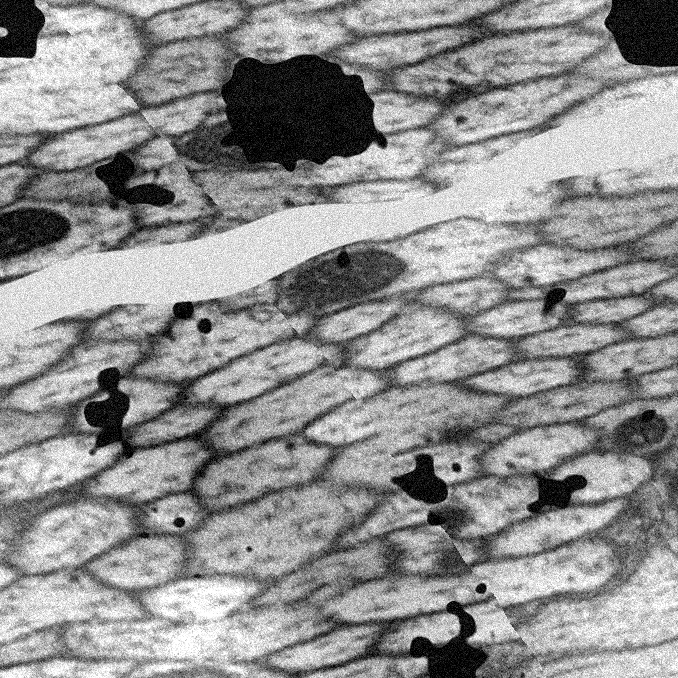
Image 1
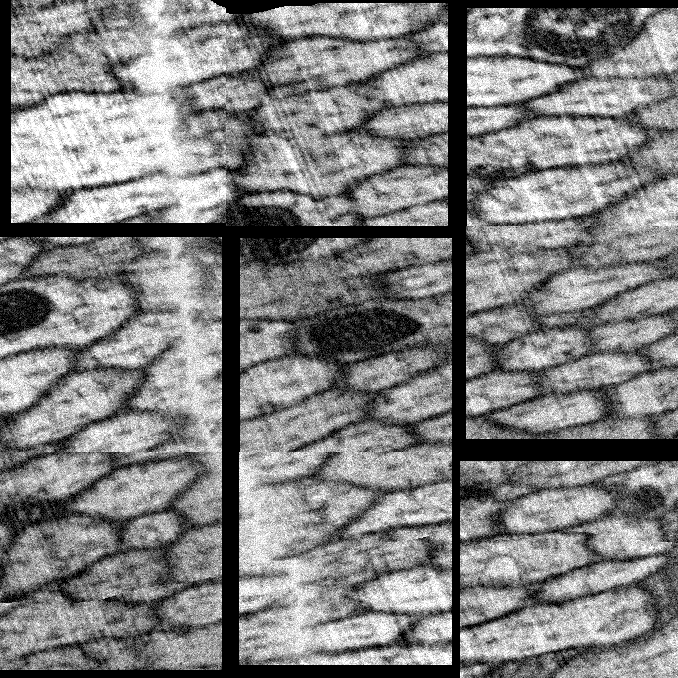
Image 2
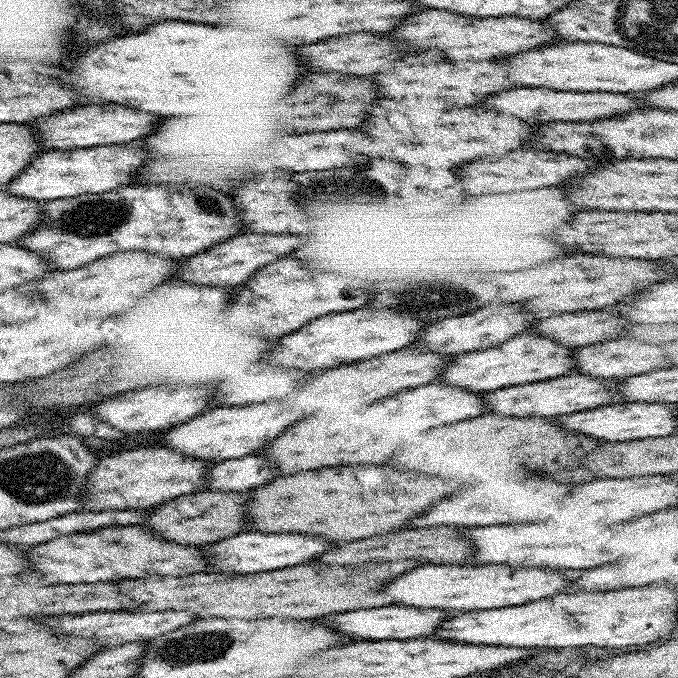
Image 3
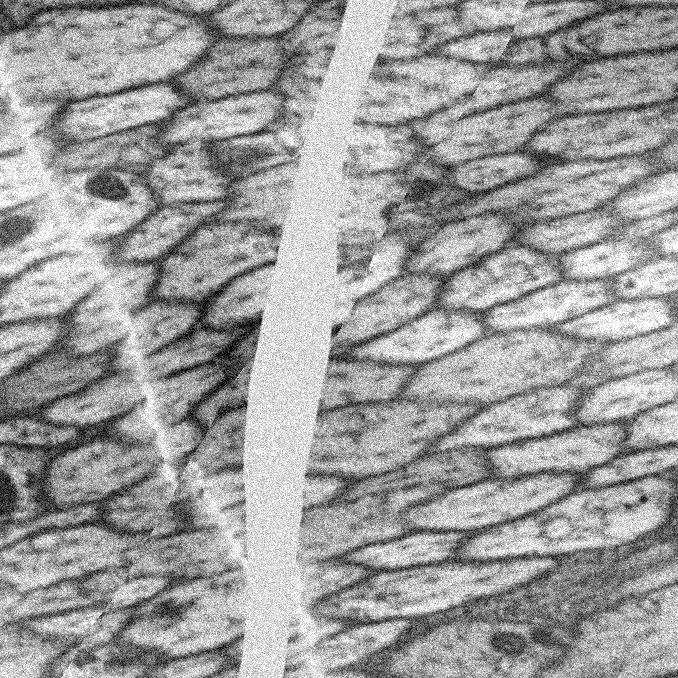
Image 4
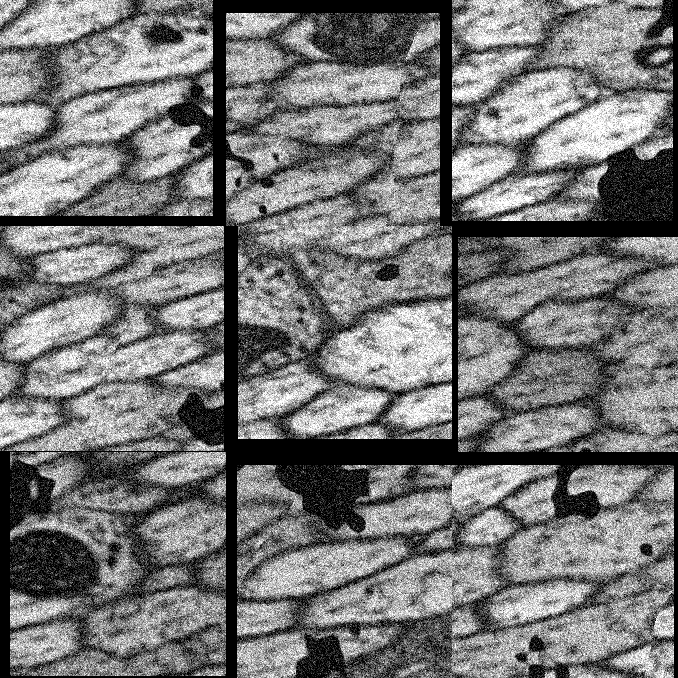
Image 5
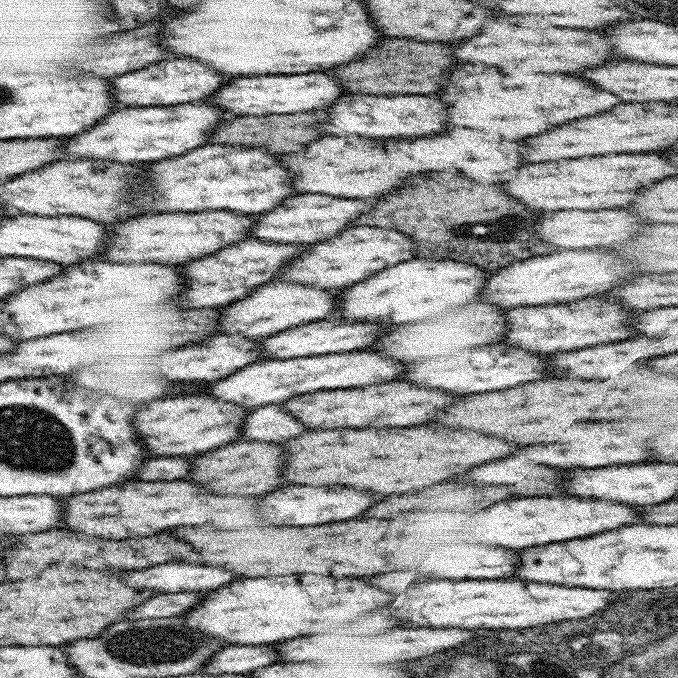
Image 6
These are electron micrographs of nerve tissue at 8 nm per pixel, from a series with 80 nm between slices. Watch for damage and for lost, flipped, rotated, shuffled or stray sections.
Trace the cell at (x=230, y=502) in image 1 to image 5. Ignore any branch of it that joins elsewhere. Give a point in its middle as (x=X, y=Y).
(x=597, y=486)

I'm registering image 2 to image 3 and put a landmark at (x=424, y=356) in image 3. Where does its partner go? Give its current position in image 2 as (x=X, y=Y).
(x=372, y=390)

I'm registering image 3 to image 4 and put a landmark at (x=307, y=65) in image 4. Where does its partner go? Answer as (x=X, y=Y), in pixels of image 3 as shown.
(x=419, y=109)

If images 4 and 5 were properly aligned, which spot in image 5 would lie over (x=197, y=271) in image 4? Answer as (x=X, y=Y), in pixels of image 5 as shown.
(x=493, y=123)

